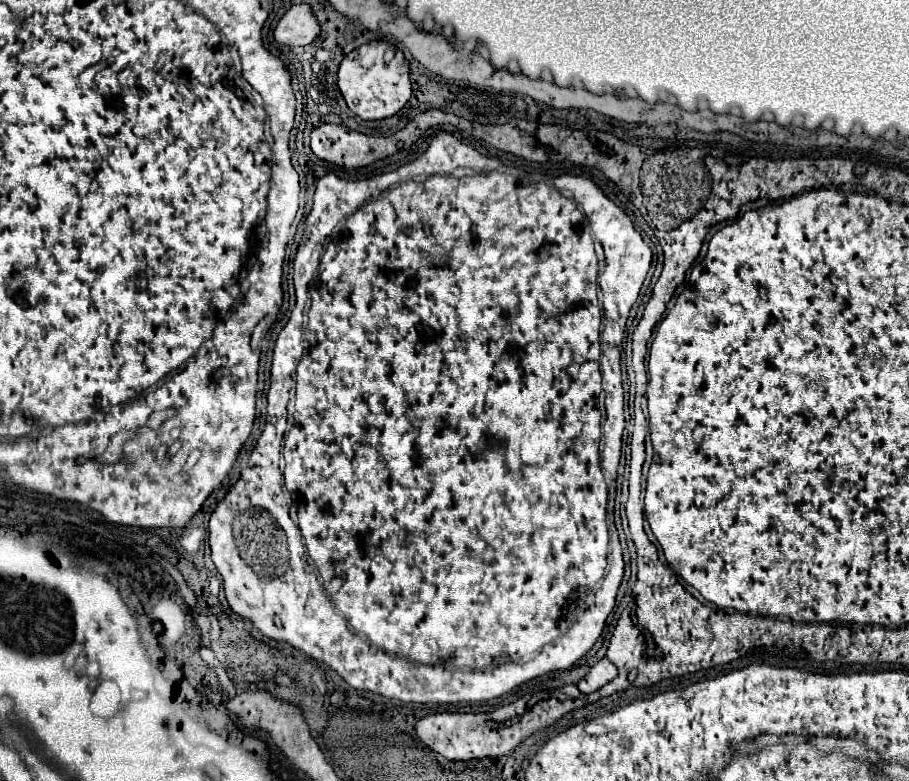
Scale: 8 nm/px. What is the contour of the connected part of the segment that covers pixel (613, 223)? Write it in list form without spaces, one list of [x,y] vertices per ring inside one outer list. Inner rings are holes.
[[[440,131],[432,139],[430,147],[416,161],[406,163],[406,165],[402,165],[396,171],[392,171],[392,173],[375,175],[370,177],[370,179],[356,179],[356,181],[342,179],[336,173],[326,173],[324,177],[318,179],[316,193],[314,193],[314,205],[312,205],[312,211],[306,217],[307,237],[300,243],[298,253],[296,253],[294,259],[295,306],[291,311],[287,324],[284,325],[284,329],[280,331],[280,335],[276,339],[276,345],[274,345],[266,427],[264,427],[264,431],[262,431],[262,435],[260,435],[260,439],[256,443],[256,449],[250,455],[248,467],[242,471],[240,479],[230,487],[226,497],[216,505],[216,509],[210,515],[210,525],[208,525],[210,541],[208,543],[210,543],[210,549],[212,549],[212,561],[214,561],[216,569],[224,577],[224,591],[226,591],[228,603],[230,603],[234,613],[238,613],[244,619],[250,619],[254,623],[254,627],[260,629],[266,637],[272,637],[276,641],[286,641],[292,647],[312,655],[314,659],[324,661],[328,667],[338,671],[344,677],[344,681],[350,683],[354,689],[368,689],[368,691],[380,693],[380,695],[384,695],[388,699],[400,699],[404,703],[462,703],[462,701],[476,703],[476,701],[490,701],[494,697],[500,697],[500,695],[512,691],[520,683],[526,683],[526,681],[530,681],[534,677],[540,677],[540,675],[544,675],[548,671],[566,671],[566,669],[570,669],[598,641],[598,637],[600,637],[600,633],[604,629],[606,617],[614,609],[616,593],[618,593],[618,587],[620,587],[624,576],[622,547],[620,547],[618,533],[616,533],[614,524],[616,475],[618,461],[620,461],[622,433],[624,433],[624,389],[622,379],[620,379],[620,351],[623,350],[624,327],[626,327],[626,321],[628,321],[628,313],[630,313],[632,305],[636,303],[638,293],[640,293],[644,279],[648,275],[650,261],[652,261],[652,251],[644,243],[640,233],[634,229],[630,217],[614,201],[610,201],[600,191],[600,187],[594,181],[590,181],[590,179],[580,175],[554,177],[551,181],[553,186],[559,191],[558,193],[554,187],[542,183],[542,174],[535,173],[535,182],[533,182],[533,176],[524,172],[524,185],[522,185],[520,177],[514,175],[512,170],[512,167],[502,164],[498,159],[480,155],[476,149],[472,149],[472,146],[460,143],[454,135],[450,135],[446,131]],[[308,561],[314,561],[318,565],[318,571],[320,571],[320,577],[322,577],[321,585],[318,583],[314,565],[310,565],[311,563]]]

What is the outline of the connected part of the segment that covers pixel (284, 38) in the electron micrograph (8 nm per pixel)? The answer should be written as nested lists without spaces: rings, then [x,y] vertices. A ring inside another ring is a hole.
[[[308,3],[292,5],[274,29],[274,39],[290,47],[308,45],[318,35],[320,35],[320,23],[314,17],[312,7]]]

